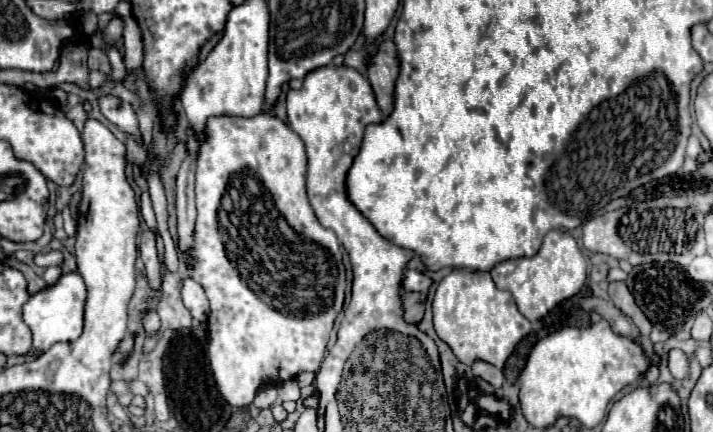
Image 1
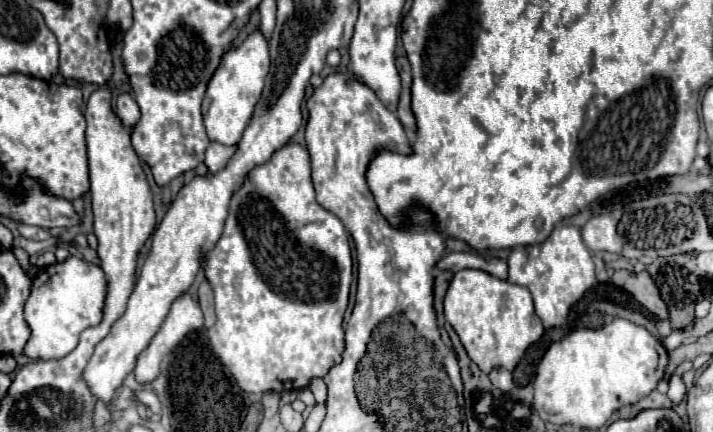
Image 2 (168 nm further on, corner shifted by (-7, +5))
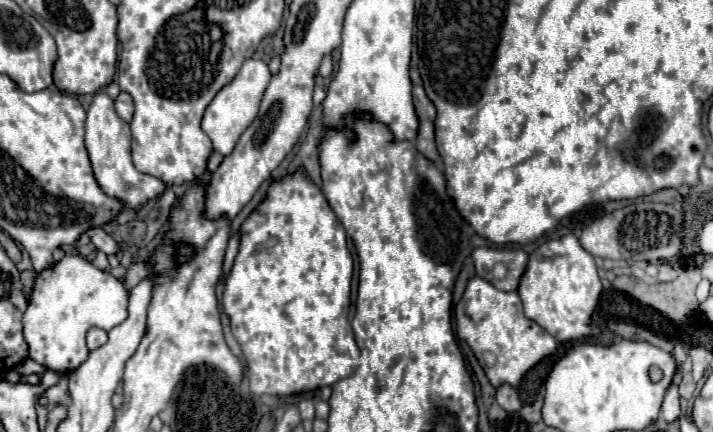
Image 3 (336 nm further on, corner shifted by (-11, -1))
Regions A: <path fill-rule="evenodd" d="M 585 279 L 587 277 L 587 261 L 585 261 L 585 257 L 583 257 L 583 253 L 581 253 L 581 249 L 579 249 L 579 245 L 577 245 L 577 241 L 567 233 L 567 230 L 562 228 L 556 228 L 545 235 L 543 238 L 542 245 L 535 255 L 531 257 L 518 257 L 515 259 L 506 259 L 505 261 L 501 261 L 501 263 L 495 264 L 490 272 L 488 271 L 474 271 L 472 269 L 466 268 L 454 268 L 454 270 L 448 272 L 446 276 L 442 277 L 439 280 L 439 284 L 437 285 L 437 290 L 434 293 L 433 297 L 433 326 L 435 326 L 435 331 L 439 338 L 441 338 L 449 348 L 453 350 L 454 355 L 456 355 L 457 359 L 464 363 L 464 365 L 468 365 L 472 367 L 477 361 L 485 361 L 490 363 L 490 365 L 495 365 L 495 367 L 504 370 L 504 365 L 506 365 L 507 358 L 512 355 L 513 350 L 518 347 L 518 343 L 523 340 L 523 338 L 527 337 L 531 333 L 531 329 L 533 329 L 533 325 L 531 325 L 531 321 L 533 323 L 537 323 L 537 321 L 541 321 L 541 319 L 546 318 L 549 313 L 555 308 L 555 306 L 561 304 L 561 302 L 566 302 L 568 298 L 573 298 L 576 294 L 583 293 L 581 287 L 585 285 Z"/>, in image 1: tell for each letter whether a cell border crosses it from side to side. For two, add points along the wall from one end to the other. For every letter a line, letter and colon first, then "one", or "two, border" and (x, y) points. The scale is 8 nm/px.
A: two, border (490, 272), (494, 284), (512, 294), (516, 307), (530, 321)

